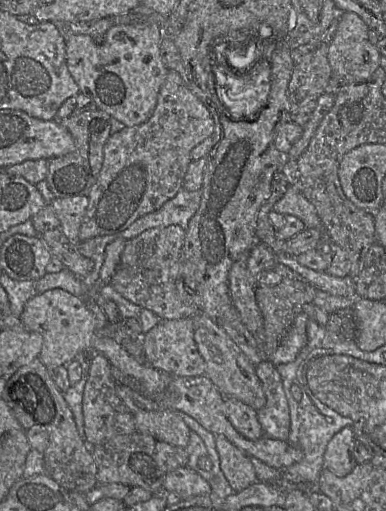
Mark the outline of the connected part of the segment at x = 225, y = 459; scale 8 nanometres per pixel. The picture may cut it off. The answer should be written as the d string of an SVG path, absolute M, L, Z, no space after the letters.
M216 435L215 440L221 470L232 489L238 492L256 482L255 469L249 456L223 435Z

